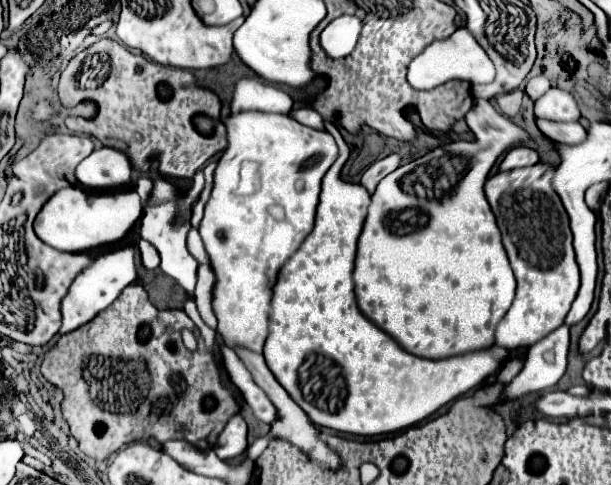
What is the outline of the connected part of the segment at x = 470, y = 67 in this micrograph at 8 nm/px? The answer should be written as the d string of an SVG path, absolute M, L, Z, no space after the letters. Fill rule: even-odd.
M461 27L457 29L449 39L431 43L419 57L415 57L409 65L407 81L415 89L433 89L437 85L443 85L451 79L461 79L469 83L491 83L495 79L495 67L487 53L477 45L475 37L471 37L469 29Z

